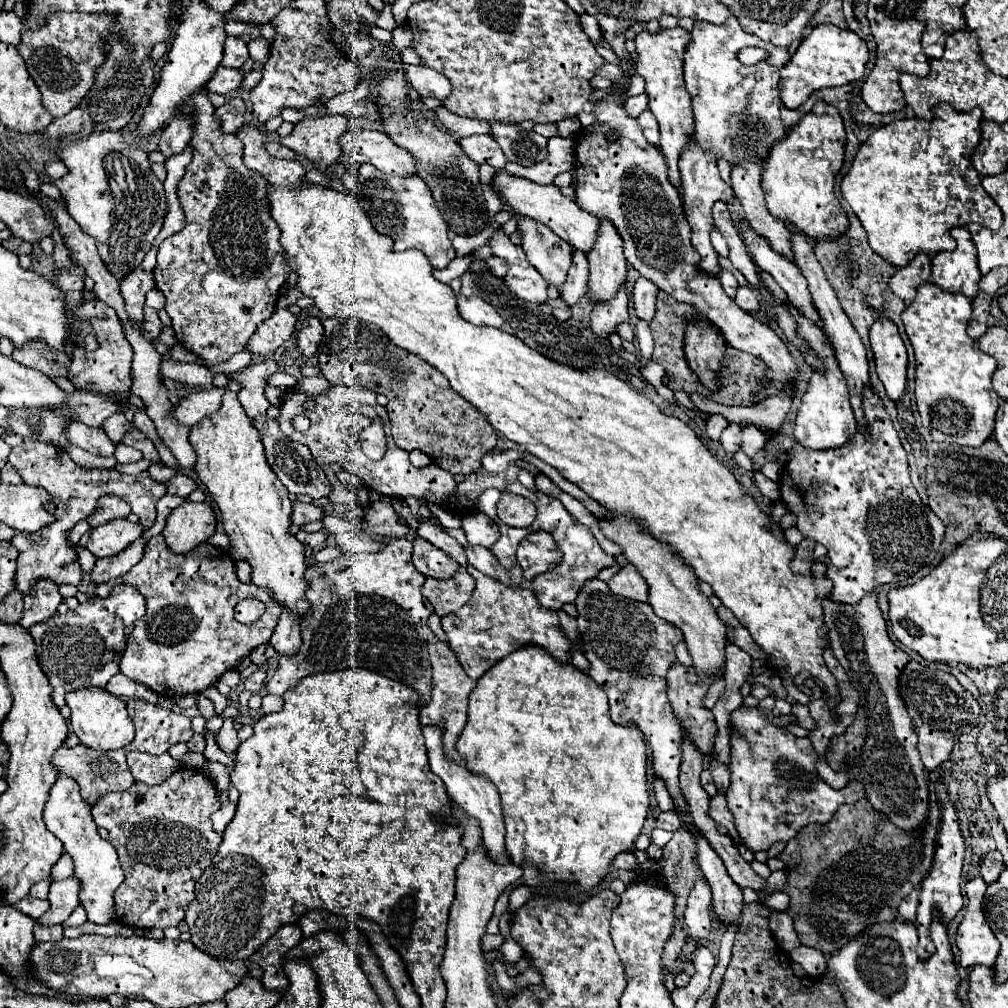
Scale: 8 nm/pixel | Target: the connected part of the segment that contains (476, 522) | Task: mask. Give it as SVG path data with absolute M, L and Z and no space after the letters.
M476 512L476 514L468 516L468 518L462 518L462 530L466 532L468 544L472 544L472 546L490 548L500 538L496 522L490 520L482 512Z

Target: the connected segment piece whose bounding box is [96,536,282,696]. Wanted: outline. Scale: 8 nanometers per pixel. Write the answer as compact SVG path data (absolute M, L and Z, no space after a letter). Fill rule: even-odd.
M154 536L146 544L142 560L130 572L112 582L98 584L96 594L100 598L108 598L116 582L134 586L146 598L146 614L136 622L136 628L132 630L126 642L126 650L120 660L120 672L148 686L160 696L182 696L212 686L226 670L240 662L240 658L248 656L252 648L270 640L282 612L282 606L270 596L266 588L256 586L252 582L250 584L240 582L236 576L236 562L230 558L230 554L208 542L196 546L196 550L190 550L188 554L174 554L162 536ZM248 596L262 600L266 604L266 612L262 614L260 620L244 626L234 620L234 606L238 600Z

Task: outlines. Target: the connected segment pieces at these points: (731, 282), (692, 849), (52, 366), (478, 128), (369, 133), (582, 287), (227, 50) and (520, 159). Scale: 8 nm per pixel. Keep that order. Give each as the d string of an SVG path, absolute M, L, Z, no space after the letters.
M720 270L718 272L718 278L720 278L720 282L722 282L722 288L726 290L726 294L730 296L730 298L734 298L734 294L736 294L736 288L738 288L738 282L736 282L736 278L728 272L728 270Z
M674 808L674 812L680 818L680 828L672 834L672 840L664 846L660 870L662 870L668 886L676 894L676 900L678 900L676 910L680 910L680 914L682 914L682 910L686 906L686 898L688 898L696 878L704 878L704 874L700 872L698 864L694 862L694 856L698 850L696 836L690 830L688 822L684 822L684 816L680 816L680 810Z
M30 340L28 344L14 348L12 358L24 366L36 368L48 376L68 376L70 372L70 354L64 350L52 350L44 340Z
M440 108L436 112L436 118L450 130L454 132L456 136L464 138L464 136L472 136L472 134L490 134L490 124L488 122L478 122L478 120L468 120L468 118L462 118L458 114L452 114L450 110L446 108Z
M352 130L350 146L356 154L364 154L370 164L374 164L384 174L392 176L408 176L414 174L412 154L396 146L386 134L378 130Z
M574 248L574 260L568 270L568 286L564 286L564 294L560 294L560 298L564 298L568 306L574 306L588 292L588 282L590 282L588 256L586 252Z
M228 36L226 42L224 42L222 64L228 66L228 68L240 68L248 58L250 58L248 44L238 36Z
M492 124L492 136L500 144L510 162L520 166L532 166L546 158L546 138L536 132L520 130L516 124Z

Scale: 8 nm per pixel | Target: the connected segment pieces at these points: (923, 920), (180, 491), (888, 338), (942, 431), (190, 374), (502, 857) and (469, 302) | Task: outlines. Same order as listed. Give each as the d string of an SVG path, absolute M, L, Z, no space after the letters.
M938 782L938 798L942 804L942 826L940 836L934 852L932 868L928 870L926 878L920 884L920 898L918 898L918 912L916 912L916 930L918 930L918 956L928 958L934 952L934 944L930 940L930 922L932 922L932 908L936 906L942 912L944 924L948 924L956 912L962 908L962 892L960 892L960 880L962 880L962 864L964 864L964 838L960 832L960 822L956 816L956 810L952 810L950 796L946 792L946 786Z
M180 468L174 470L174 478L170 478L164 486L168 490L168 494L176 494L176 496L182 496L182 498L188 498L188 494L196 488L196 482L192 478L188 478L186 474L180 472Z
M878 318L870 328L870 344L876 360L876 374L882 380L888 398L898 402L906 390L906 346L898 328L888 318Z
M932 282L918 286L914 302L902 312L902 324L916 354L916 406L924 428L936 442L952 442L960 446L980 446L994 430L994 416L998 410L998 396L992 390L990 378L996 370L996 360L984 354L978 344L966 334L966 326L972 314L970 298L964 294L946 292Z
M162 362L162 376L168 376L180 384L208 388L212 386L214 374L208 366L202 364L178 364L178 362Z
M426 726L426 728L422 728L422 734L426 738L428 762L430 762L432 772L442 778L452 802L458 804L468 816L472 816L472 818L476 818L480 822L482 840L484 840L484 848L488 852L488 858L494 864L508 864L510 856L508 856L506 846L504 846L504 818L502 818L502 806L500 806L496 788L484 776L476 776L476 774L456 766L454 762L446 760L444 752L442 752L442 728L440 726Z
M458 296L458 312L462 314L464 320L478 324L478 326L494 326L500 328L504 324L504 320L500 318L500 314L494 310L494 306L490 306L488 302L484 302L482 298L476 296Z

